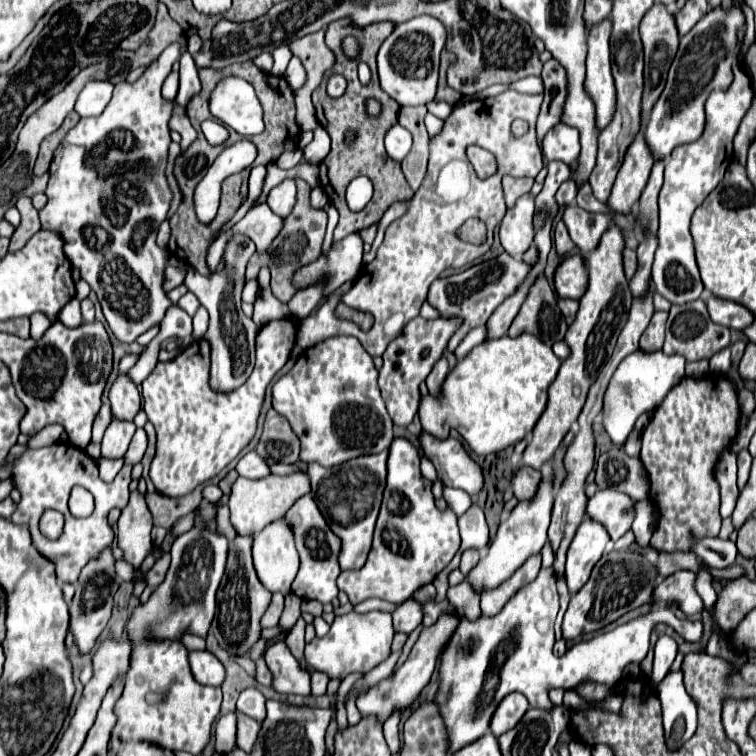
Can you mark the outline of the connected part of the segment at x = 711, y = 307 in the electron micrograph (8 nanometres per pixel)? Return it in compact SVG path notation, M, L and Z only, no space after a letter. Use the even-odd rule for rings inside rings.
M704 296L704 302L708 304L708 314L720 326L726 326L732 330L744 330L754 320L752 312L748 312L742 304L728 302L728 300L722 300L716 296L708 296L708 298Z

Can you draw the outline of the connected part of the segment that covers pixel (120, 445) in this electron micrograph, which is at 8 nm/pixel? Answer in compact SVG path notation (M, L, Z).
M112 420L110 426L104 432L104 440L102 440L102 456L104 458L124 458L128 444L134 436L134 422L126 422L126 420Z

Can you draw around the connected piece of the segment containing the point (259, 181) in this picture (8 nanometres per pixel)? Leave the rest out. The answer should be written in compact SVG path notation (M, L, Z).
M259 165L252 167L250 176L248 179L248 197L243 206L241 206L234 217L225 223L221 229L215 234L214 240L219 237L219 235L229 229L231 229L236 223L238 223L246 214L246 212L253 206L254 202L259 198L262 188L264 185L264 180L266 177L266 167Z

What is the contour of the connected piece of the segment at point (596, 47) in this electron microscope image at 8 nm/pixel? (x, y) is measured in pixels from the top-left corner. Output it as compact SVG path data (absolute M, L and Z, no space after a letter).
M612 20L594 24L588 32L588 60L586 60L586 90L596 104L596 124L604 128L616 108L616 88L610 74L610 30Z

